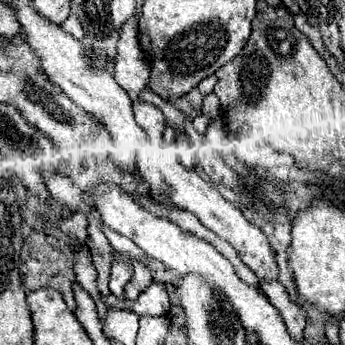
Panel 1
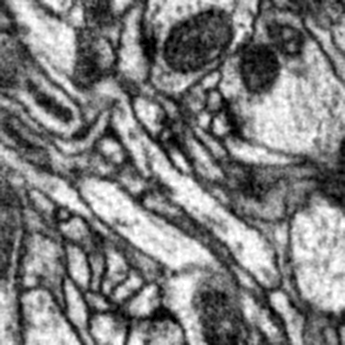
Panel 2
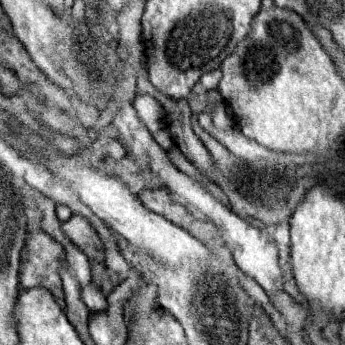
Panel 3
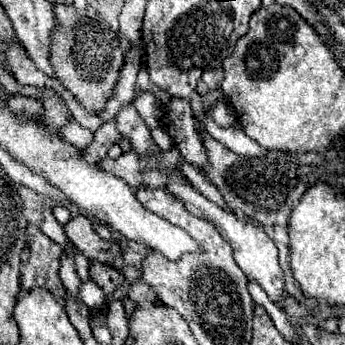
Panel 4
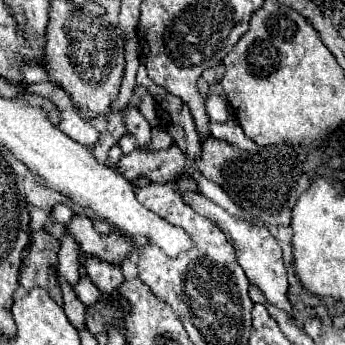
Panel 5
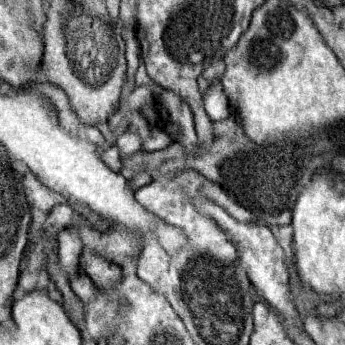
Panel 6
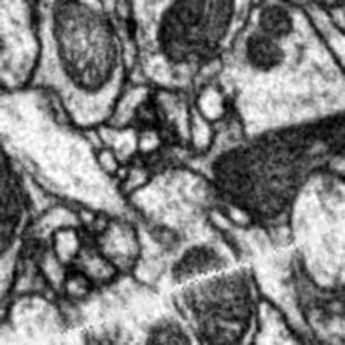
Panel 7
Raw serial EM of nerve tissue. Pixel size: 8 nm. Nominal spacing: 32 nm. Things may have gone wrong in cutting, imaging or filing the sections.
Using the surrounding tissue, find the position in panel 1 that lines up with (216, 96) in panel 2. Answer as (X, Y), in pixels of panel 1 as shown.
(213, 99)

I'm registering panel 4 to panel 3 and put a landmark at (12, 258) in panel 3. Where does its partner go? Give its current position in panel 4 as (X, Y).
(12, 260)

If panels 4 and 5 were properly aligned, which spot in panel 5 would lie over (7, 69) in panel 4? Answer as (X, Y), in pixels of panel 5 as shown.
(8, 67)

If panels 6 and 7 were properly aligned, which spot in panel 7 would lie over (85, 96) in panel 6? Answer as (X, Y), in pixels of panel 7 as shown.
(81, 97)

